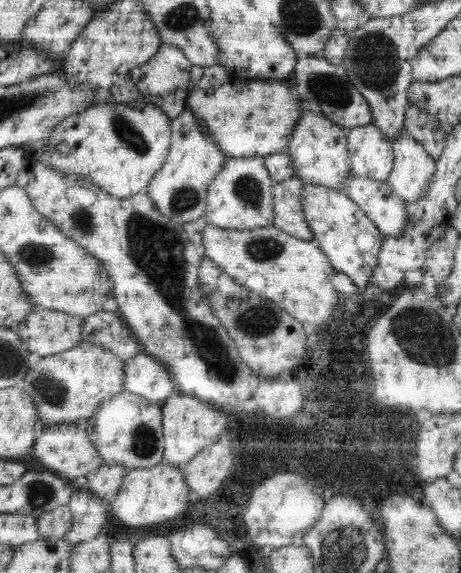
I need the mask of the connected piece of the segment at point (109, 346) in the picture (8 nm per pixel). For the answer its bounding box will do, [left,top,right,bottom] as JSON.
[81,311,142,360]

